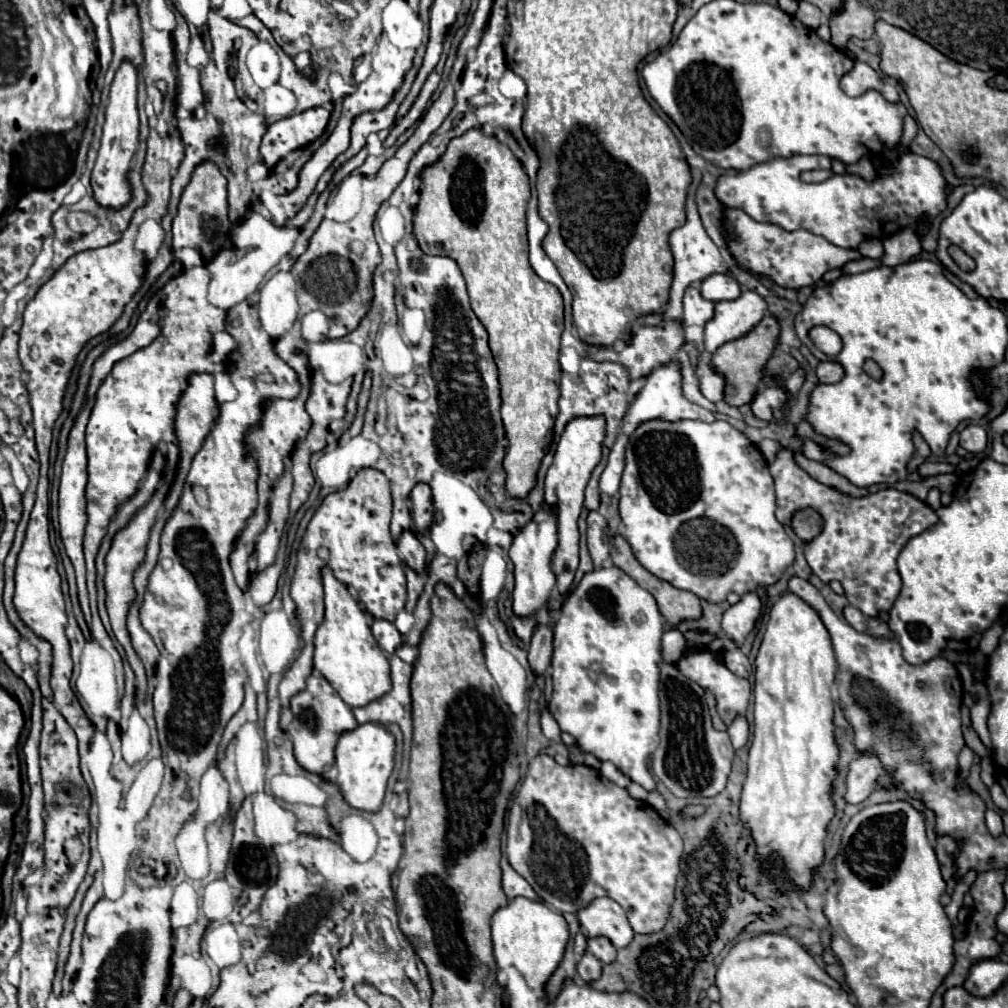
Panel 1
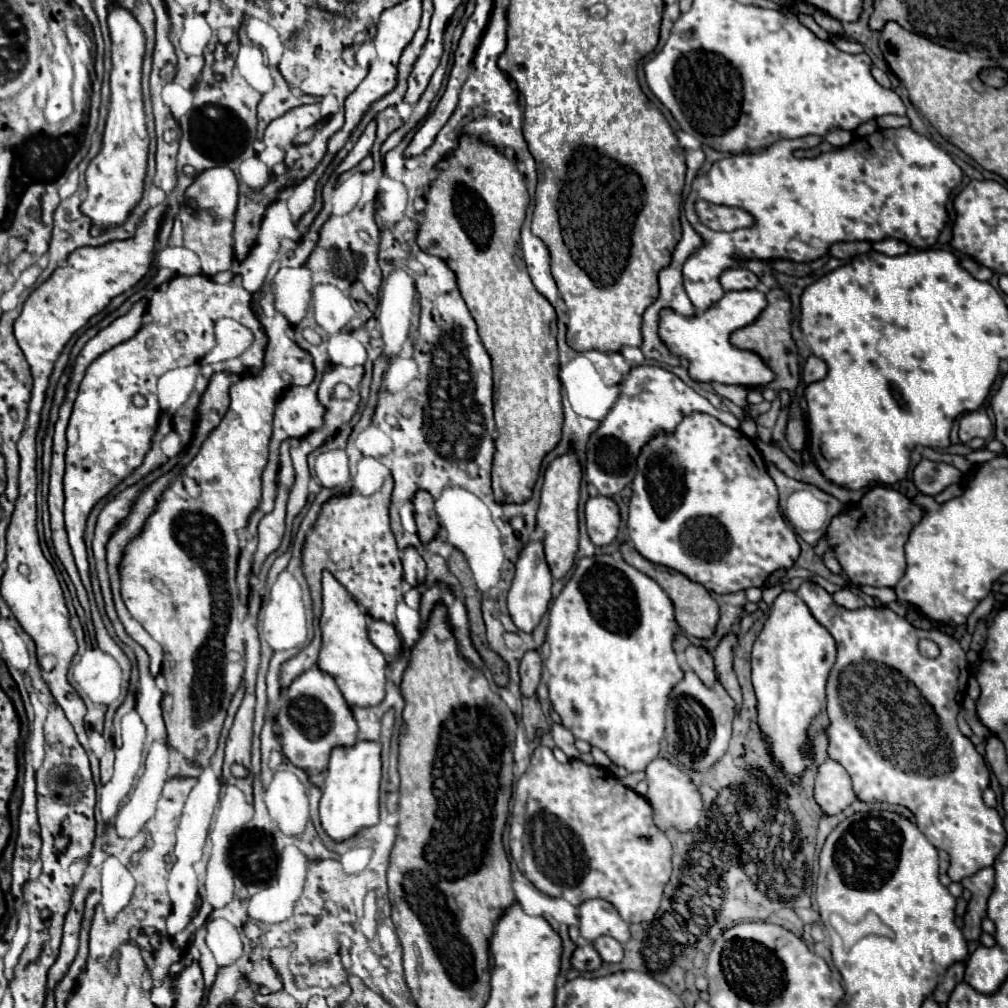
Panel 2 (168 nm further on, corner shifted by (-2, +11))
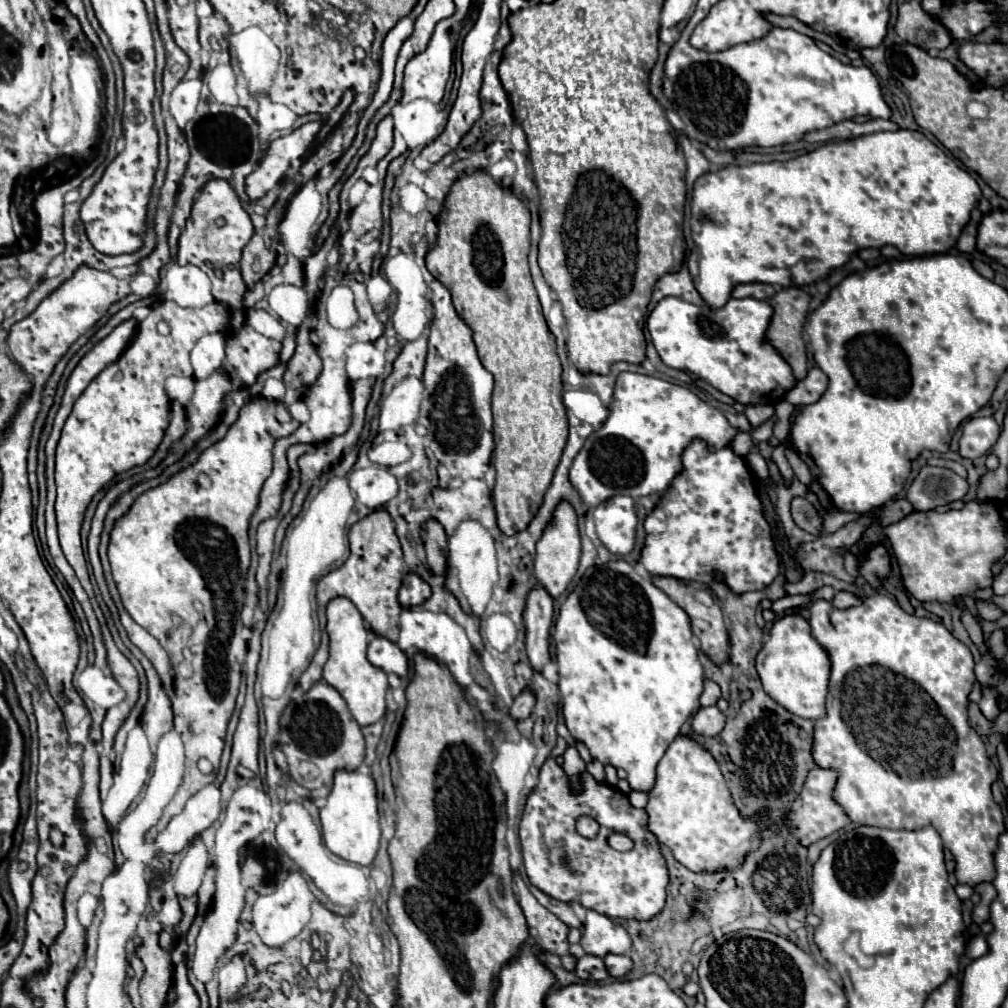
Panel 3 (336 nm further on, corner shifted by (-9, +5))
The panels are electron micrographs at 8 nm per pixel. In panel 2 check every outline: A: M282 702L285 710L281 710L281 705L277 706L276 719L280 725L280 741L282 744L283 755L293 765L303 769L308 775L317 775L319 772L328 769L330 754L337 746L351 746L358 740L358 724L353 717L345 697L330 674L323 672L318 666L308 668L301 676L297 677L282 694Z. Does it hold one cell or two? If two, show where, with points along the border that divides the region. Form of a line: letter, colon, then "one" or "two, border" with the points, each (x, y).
A: one

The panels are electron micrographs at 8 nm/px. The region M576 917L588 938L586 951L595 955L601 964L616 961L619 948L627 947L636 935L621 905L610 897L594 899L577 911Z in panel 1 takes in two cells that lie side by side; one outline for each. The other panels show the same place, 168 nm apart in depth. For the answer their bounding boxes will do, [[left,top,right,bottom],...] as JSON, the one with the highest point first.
[[576,897,636,950],[586,938,618,964]]

